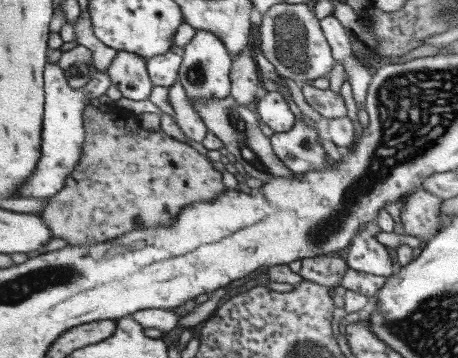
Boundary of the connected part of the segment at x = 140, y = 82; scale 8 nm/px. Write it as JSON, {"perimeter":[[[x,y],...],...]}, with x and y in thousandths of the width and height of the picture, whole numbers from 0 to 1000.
{"perimeter":[[[262,142],[231,201],[240,204],[245,237],[290,282],[323,277],[338,240],[323,201],[321,165],[288,142]]]}

